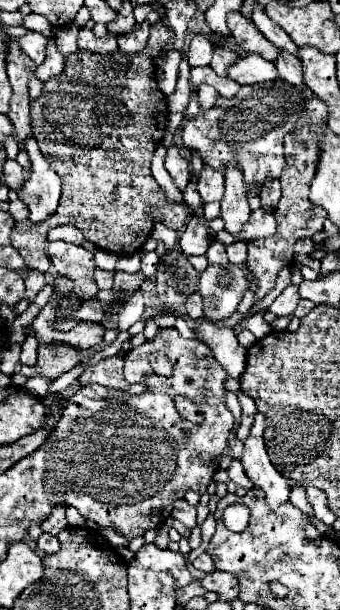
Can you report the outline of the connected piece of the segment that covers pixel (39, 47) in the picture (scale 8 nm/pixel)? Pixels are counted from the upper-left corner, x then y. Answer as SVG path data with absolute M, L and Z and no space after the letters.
M29 32L27 36L19 38L19 46L21 46L21 50L39 66L39 64L43 64L43 60L45 60L47 40L51 40L51 38L43 36L43 34L39 34L39 32Z

